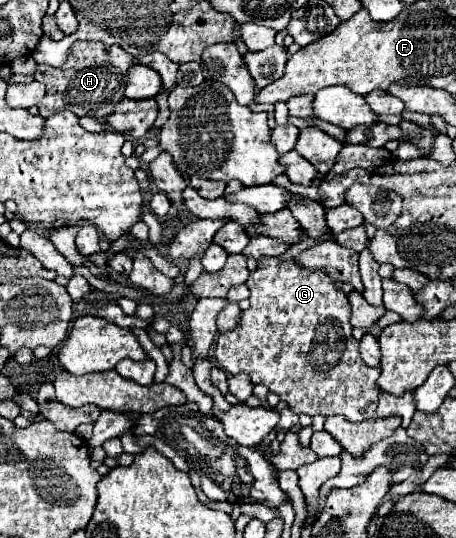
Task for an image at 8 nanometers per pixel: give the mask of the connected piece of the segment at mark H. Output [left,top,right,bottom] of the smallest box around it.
[35,42,133,120]

